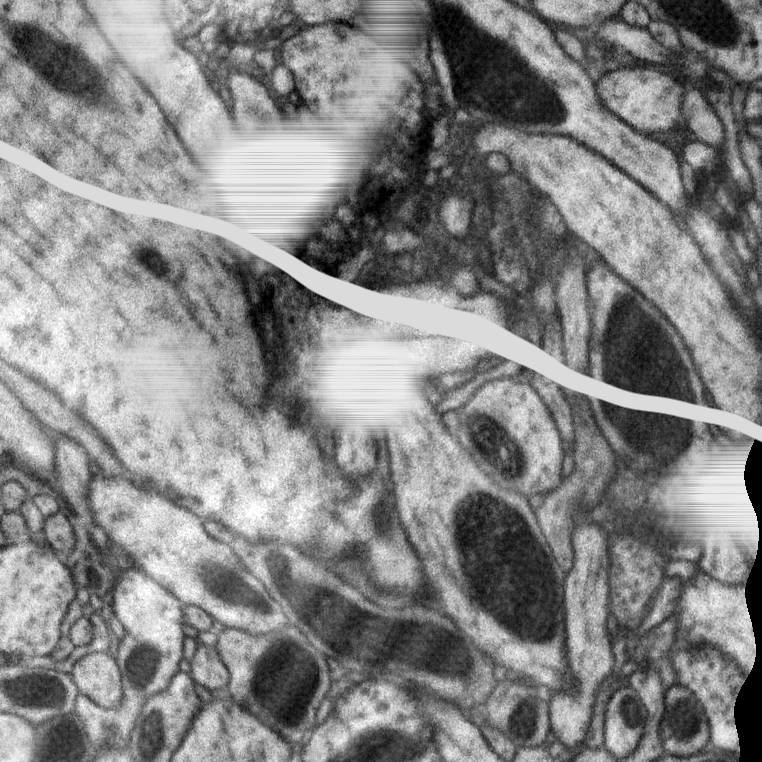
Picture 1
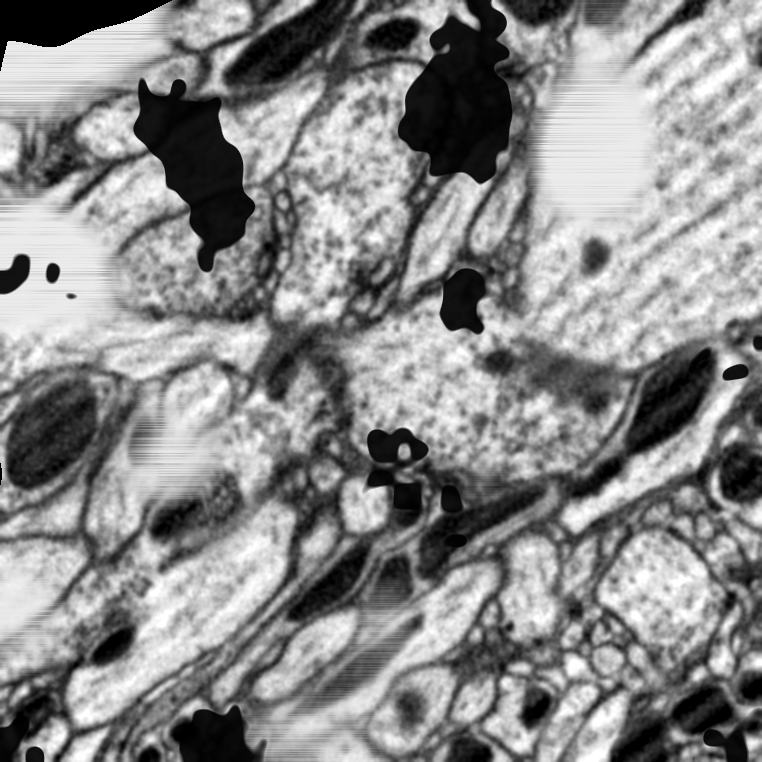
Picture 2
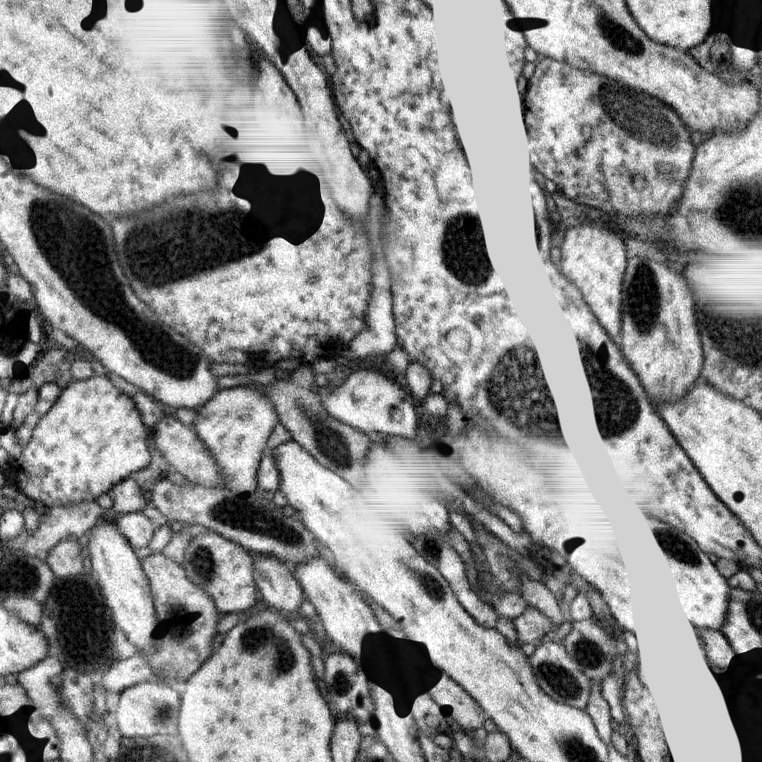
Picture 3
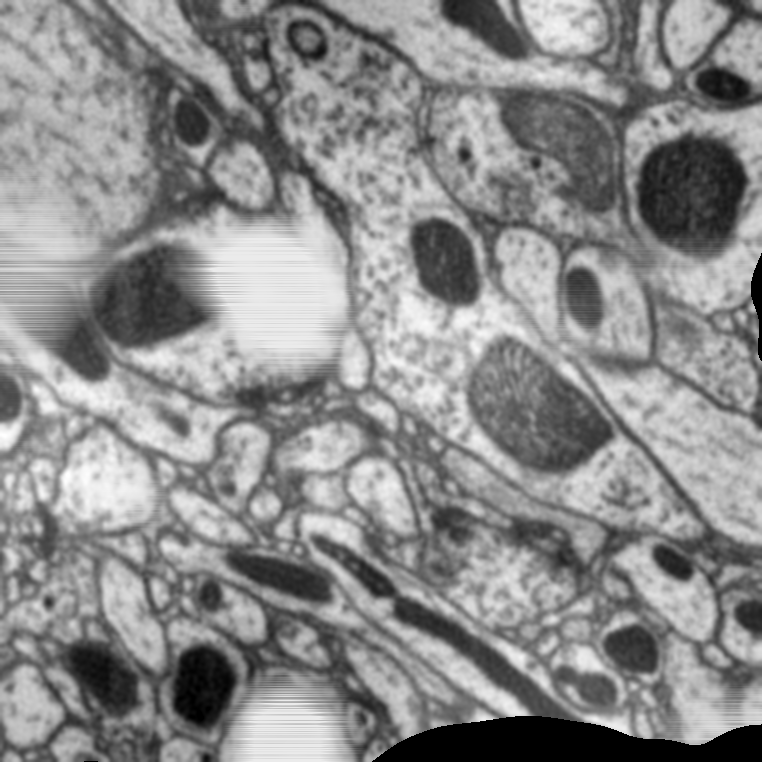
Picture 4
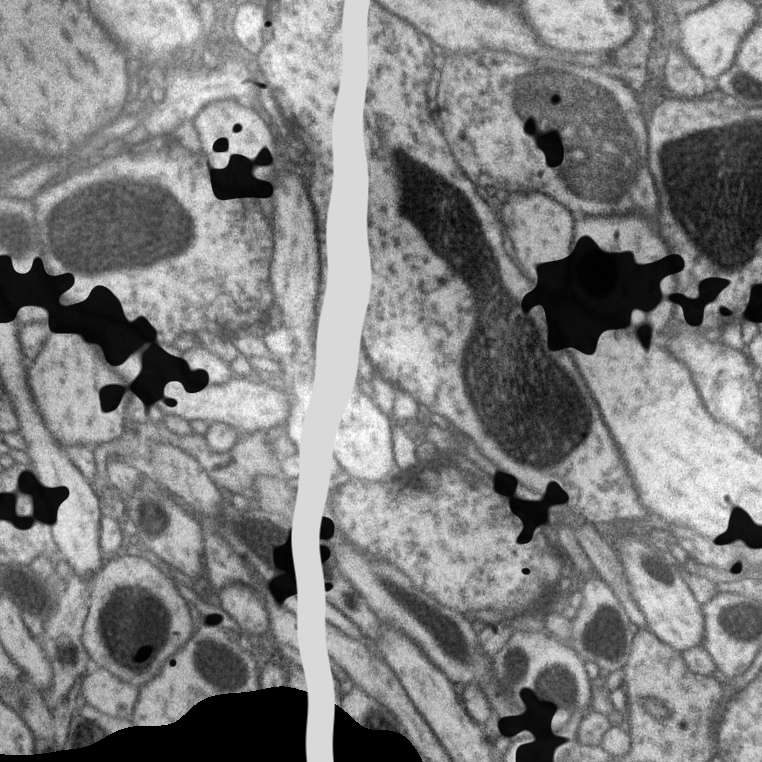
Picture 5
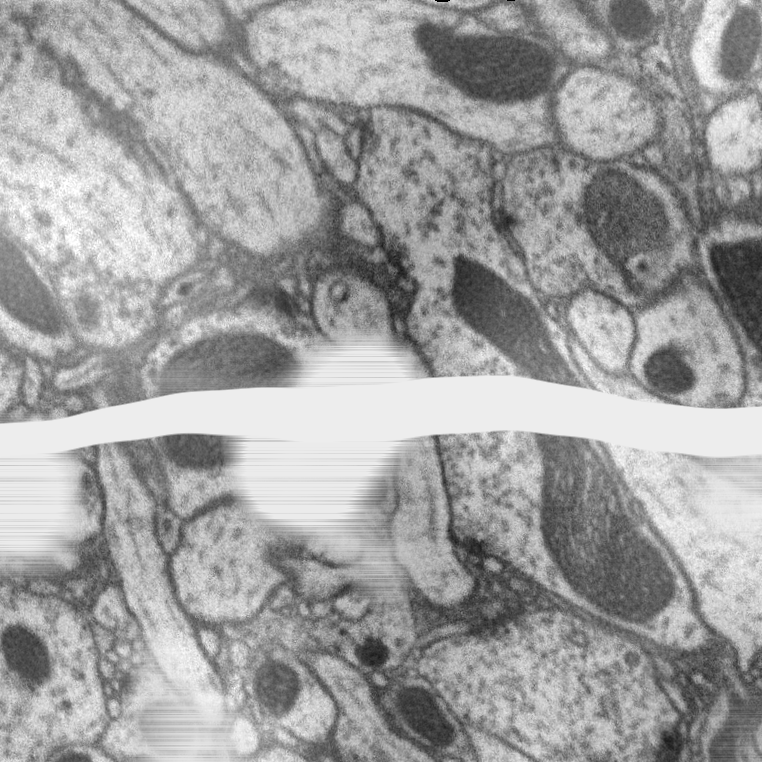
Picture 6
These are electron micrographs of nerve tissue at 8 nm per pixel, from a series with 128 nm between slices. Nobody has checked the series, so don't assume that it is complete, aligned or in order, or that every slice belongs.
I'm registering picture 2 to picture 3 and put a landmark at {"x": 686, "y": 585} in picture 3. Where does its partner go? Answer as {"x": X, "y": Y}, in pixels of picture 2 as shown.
{"x": 86, "y": 701}

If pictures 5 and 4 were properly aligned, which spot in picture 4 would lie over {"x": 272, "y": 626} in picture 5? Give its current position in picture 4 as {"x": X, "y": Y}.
{"x": 342, "y": 672}

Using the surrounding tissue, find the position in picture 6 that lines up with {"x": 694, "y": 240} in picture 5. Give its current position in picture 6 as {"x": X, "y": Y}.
{"x": 751, "y": 341}

